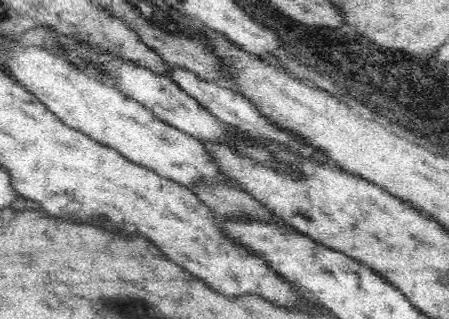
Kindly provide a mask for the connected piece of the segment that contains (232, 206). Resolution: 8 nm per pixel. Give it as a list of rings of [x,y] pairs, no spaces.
[[[198,181],[190,189],[218,217],[226,219],[258,219],[258,221],[286,225],[259,200],[256,200],[246,191],[242,191],[242,188],[234,187],[230,183],[222,181],[221,183],[206,185],[204,181]]]

